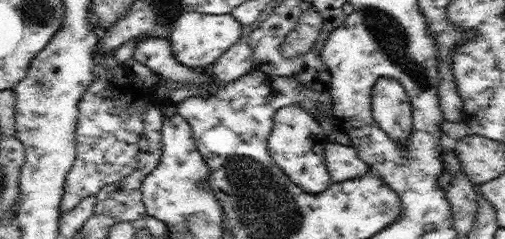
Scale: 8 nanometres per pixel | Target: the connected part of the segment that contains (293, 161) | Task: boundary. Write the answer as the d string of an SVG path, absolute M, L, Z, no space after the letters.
M299 105L280 107L273 116L274 124L268 139L268 148L273 161L297 187L305 193L321 193L332 184L325 161L326 140L323 127L318 120Z

